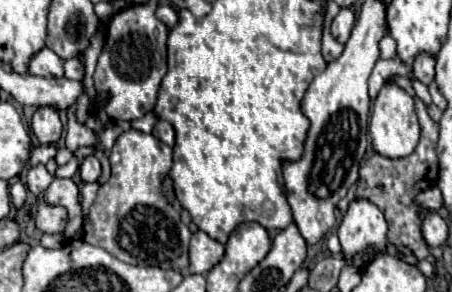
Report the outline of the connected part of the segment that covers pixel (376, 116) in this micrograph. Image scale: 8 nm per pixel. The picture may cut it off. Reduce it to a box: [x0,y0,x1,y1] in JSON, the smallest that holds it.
[370,80,420,158]

